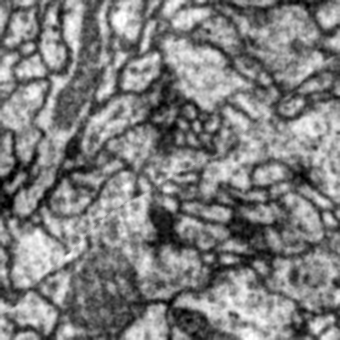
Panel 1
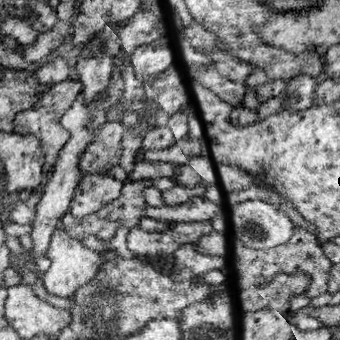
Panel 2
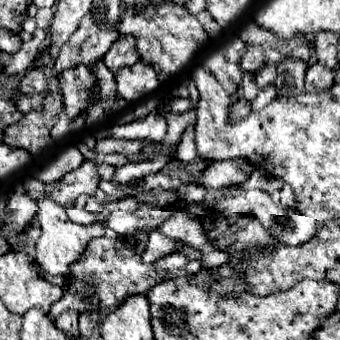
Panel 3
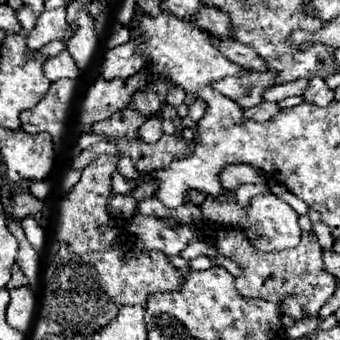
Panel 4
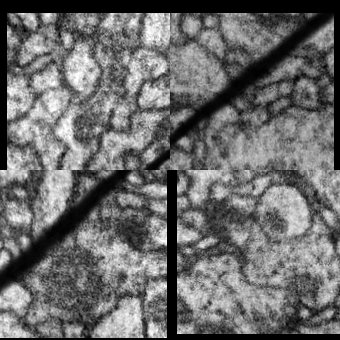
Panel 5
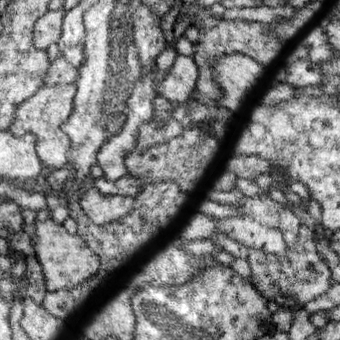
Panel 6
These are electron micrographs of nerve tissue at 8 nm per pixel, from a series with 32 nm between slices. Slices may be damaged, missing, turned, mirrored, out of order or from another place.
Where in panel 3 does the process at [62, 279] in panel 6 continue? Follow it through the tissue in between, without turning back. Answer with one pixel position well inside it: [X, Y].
[62, 242]

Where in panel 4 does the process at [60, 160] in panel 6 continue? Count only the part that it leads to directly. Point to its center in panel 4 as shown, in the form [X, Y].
[51, 116]

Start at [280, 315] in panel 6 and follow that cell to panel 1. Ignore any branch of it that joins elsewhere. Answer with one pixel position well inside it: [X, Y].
[318, 325]

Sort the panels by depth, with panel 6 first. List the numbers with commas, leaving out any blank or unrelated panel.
6, 1, 4, 5, 2, 3

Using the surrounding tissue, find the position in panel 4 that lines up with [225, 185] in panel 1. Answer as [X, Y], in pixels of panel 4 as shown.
[192, 186]

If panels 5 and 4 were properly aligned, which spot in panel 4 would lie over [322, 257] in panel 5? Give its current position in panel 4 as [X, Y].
[310, 268]

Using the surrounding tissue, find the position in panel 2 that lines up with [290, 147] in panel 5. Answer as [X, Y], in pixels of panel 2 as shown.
[282, 148]

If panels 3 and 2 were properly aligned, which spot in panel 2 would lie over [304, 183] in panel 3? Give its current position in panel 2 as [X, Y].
[307, 199]

